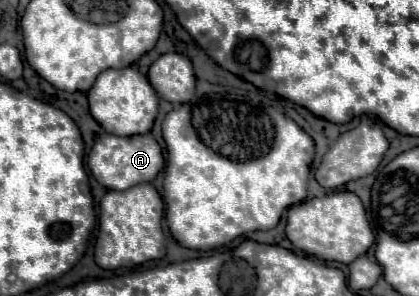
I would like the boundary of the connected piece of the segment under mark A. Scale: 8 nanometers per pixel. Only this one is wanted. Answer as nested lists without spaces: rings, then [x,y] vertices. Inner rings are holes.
[[[101,134],[89,156],[87,156],[87,166],[91,170],[91,174],[95,176],[95,180],[111,190],[127,190],[135,184],[141,182],[151,182],[163,168],[165,160],[163,160],[163,152],[161,146],[157,144],[157,140],[151,134],[143,134],[143,136],[129,136],[129,138],[121,138],[121,136],[113,136],[113,134]]]

